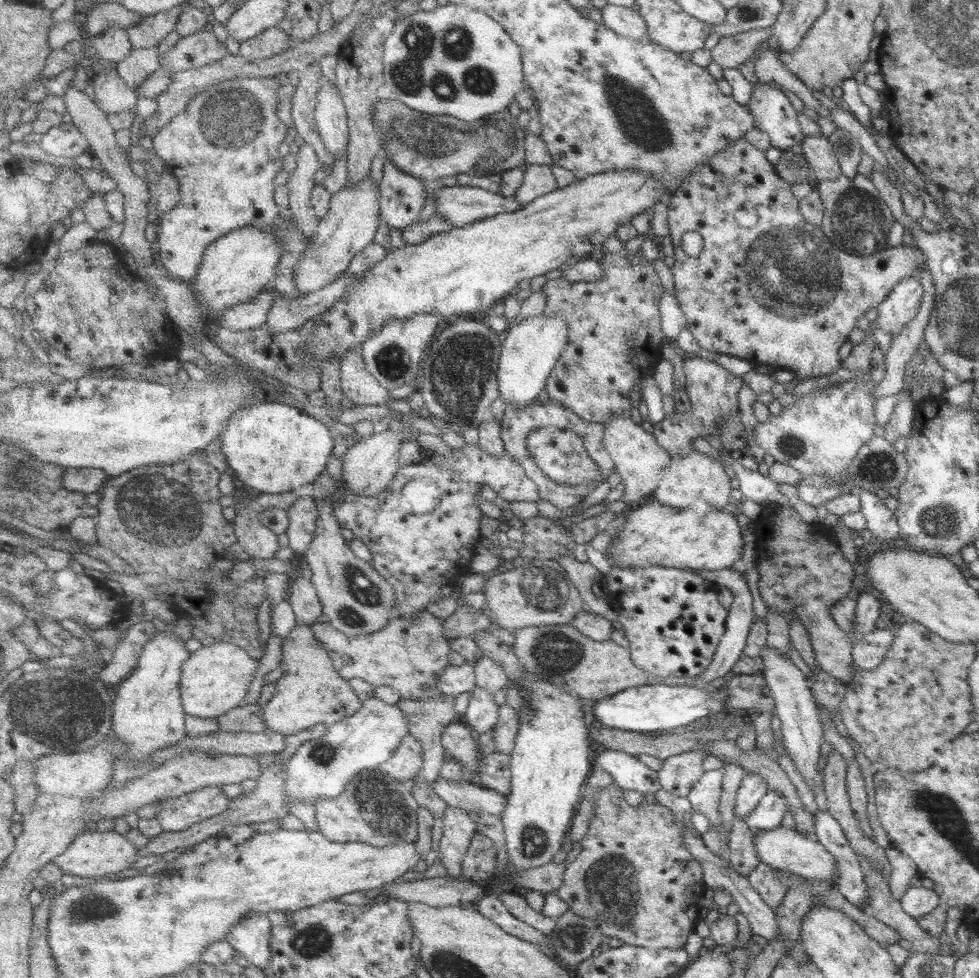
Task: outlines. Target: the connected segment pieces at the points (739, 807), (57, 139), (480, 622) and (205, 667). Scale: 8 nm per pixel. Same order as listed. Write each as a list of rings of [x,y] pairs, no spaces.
[[[746,772],[740,788],[737,790],[734,804],[734,816],[745,820],[750,812],[760,803],[760,799],[767,793],[769,786],[758,773]]]
[[[75,123],[62,124],[52,128],[40,142],[41,148],[49,155],[78,158],[80,154],[91,153],[88,137],[82,133]]]
[[[459,605],[456,612],[443,623],[447,638],[475,635],[482,631],[492,631],[492,619],[470,605]]]
[[[229,642],[204,646],[194,651],[185,665],[181,683],[186,712],[199,718],[217,719],[238,706],[246,706],[252,683],[260,669],[260,661],[250,655],[242,646]]]

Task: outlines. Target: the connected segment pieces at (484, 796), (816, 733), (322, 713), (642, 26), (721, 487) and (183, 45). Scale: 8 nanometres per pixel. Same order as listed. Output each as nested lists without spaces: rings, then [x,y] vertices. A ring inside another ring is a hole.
[[[440,777],[433,786],[435,791],[448,801],[448,805],[464,811],[488,812],[503,816],[509,804],[509,797],[497,790],[482,786],[478,781],[451,781]]]
[[[766,643],[761,657],[764,662],[763,678],[775,700],[773,714],[782,723],[781,734],[786,752],[788,751],[798,772],[802,774],[802,778],[815,794],[816,786],[823,785],[823,774],[818,771],[817,762],[827,746],[823,737],[823,724],[819,718],[819,710],[809,689],[808,680],[791,660],[786,660],[782,653]]]
[[[298,624],[283,643],[283,660],[288,663],[284,677],[277,682],[276,696],[262,706],[266,731],[296,734],[316,724],[328,727],[353,717],[364,701],[336,668],[324,643],[316,636],[313,625]]]
[[[609,3],[603,13],[604,24],[621,33],[622,36],[629,36],[634,41],[652,40],[649,22],[640,14],[640,11],[634,10],[632,7]]]
[[[692,449],[687,457],[673,457],[673,462],[666,467],[661,485],[654,493],[664,504],[674,508],[688,508],[697,502],[698,499],[713,505],[718,510],[724,511],[730,500],[730,479],[722,470],[722,465],[717,459]]]
[[[204,29],[198,34],[181,37],[162,58],[162,64],[176,74],[214,64],[229,55],[230,50],[218,40],[216,34]]]

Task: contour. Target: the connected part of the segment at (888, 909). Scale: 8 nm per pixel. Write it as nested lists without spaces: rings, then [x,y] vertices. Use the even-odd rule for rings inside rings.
[[[855,852],[855,855],[859,860],[865,878],[865,884],[867,885],[868,896],[870,896],[866,912],[868,914],[872,914],[872,916],[876,917],[880,920],[880,922],[886,924],[886,926],[890,926],[890,928],[896,930],[902,938],[902,943],[906,944],[906,946],[911,950],[915,950],[916,952],[939,954],[940,937],[933,937],[927,930],[922,929],[920,925],[918,925],[917,919],[915,919],[912,915],[909,915],[901,907],[901,901],[896,900],[891,895],[889,881],[882,876],[882,873],[875,868],[875,866],[873,866],[873,862],[871,862],[867,856],[863,856],[863,854],[859,854],[859,852]]]

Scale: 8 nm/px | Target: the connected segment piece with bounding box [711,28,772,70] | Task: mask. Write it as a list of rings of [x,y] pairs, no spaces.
[[[771,28],[754,29],[732,36],[720,37],[716,46],[711,50],[712,62],[722,69],[739,69],[753,55],[762,41],[766,41],[772,34]]]

